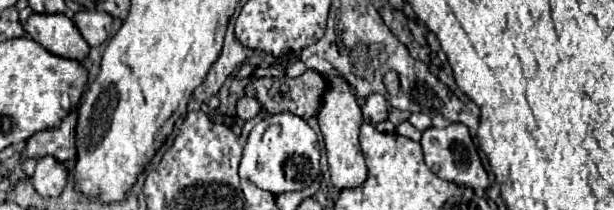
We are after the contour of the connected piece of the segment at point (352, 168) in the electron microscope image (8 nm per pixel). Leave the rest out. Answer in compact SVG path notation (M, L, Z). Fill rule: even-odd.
M322 74L322 76L326 80L326 90L322 94L322 106L316 114L316 118L318 118L320 130L324 136L324 144L326 144L332 184L338 190L360 186L360 182L364 182L364 178L366 178L366 164L364 164L364 156L362 156L362 150L358 144L358 130L362 124L360 106L356 102L356 96L350 92L346 78L330 76L330 74Z

